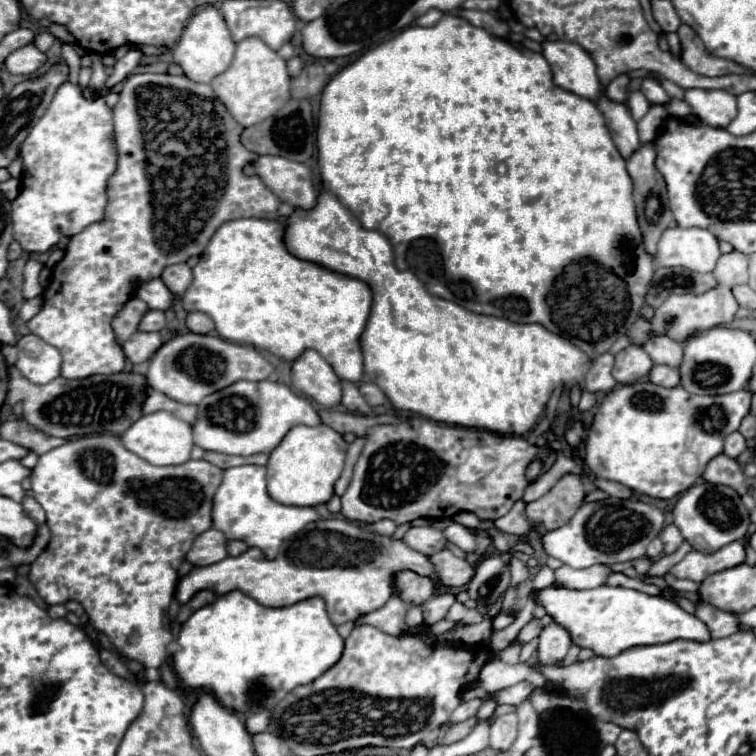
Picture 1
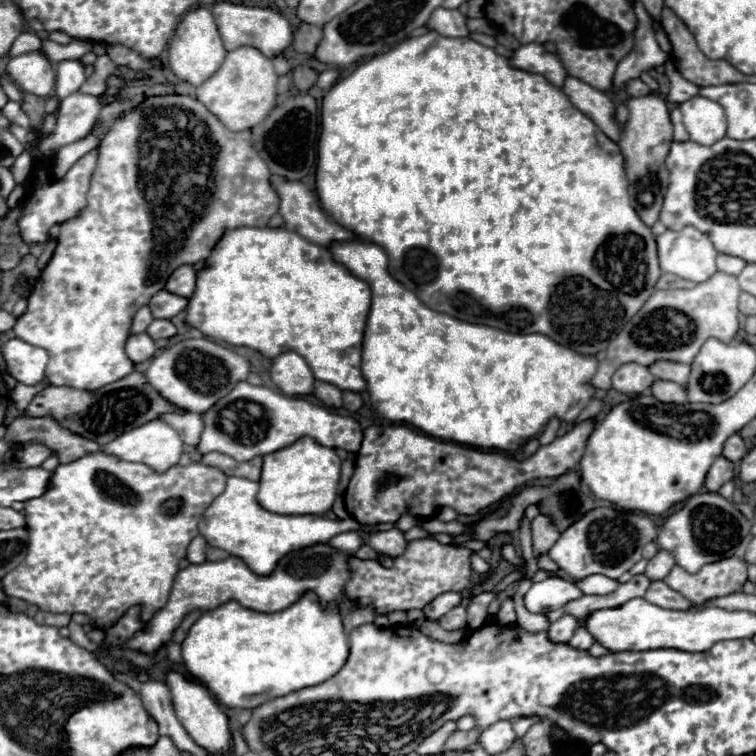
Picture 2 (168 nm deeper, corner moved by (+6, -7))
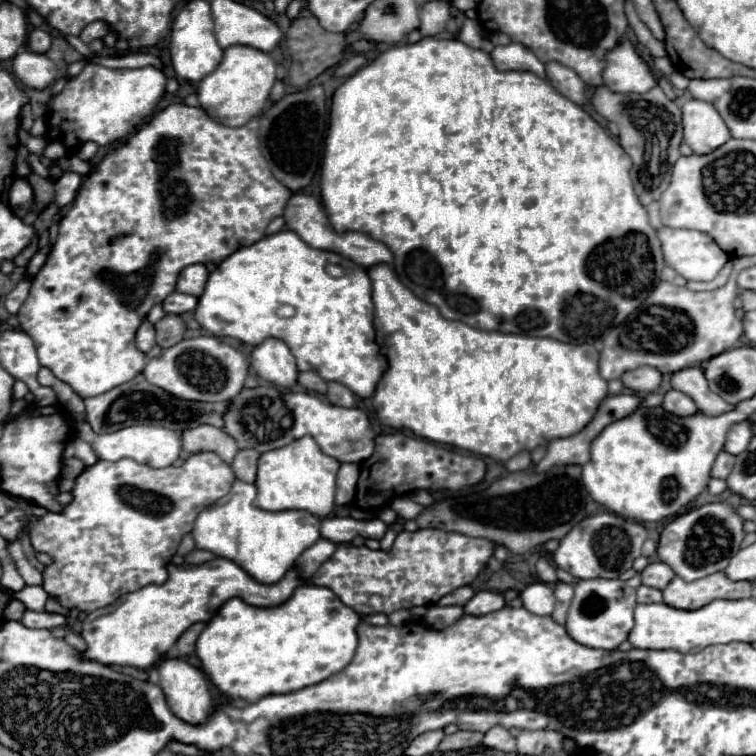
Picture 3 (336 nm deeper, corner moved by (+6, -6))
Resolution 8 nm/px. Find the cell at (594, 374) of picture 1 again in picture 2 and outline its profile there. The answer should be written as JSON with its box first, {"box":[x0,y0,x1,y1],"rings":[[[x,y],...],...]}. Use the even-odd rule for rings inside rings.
{"box":[591,272,741,390],"rings":[[[715,272],[709,280],[697,284],[691,290],[657,290],[649,302],[625,324],[607,348],[607,356],[599,362],[597,374],[591,378],[591,386],[597,390],[611,388],[613,372],[627,362],[637,362],[649,366],[653,360],[677,360],[691,364],[693,356],[699,352],[707,338],[719,338],[721,342],[731,342],[739,330],[739,310],[737,298],[741,294],[737,276]],[[617,350],[617,352],[615,352]],[[617,354],[617,356],[615,356]],[[617,358],[617,362],[615,362]]]}

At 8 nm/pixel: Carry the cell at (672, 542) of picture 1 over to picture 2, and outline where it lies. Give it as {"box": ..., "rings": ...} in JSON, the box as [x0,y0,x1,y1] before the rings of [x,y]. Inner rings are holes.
{"box":[645,550,675,580],"rings":[[[659,550],[659,552],[649,560],[645,574],[647,574],[651,580],[663,580],[663,578],[671,572],[673,566],[675,566],[673,554],[667,552],[667,550]]]}

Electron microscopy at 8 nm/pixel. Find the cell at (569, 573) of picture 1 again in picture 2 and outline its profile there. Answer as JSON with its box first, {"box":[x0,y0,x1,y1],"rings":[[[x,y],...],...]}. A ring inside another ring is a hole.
{"box":[525,576,583,614],"rings":[[[551,576],[543,582],[535,582],[525,594],[525,608],[533,614],[545,614],[549,610],[557,610],[569,600],[581,598],[583,592],[573,582]]]}

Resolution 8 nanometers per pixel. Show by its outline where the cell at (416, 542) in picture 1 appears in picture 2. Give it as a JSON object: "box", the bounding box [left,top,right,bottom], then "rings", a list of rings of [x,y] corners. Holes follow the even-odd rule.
{"box":[365,528,407,558],"rings":[[[393,528],[393,530],[387,530],[387,532],[369,534],[365,544],[369,544],[377,552],[383,552],[383,554],[387,554],[391,558],[397,558],[397,556],[401,556],[407,550],[405,534],[399,528]]]}

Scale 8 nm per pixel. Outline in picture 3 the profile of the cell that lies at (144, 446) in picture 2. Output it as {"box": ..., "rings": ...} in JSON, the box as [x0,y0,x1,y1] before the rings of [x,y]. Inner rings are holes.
{"box":[77,423,181,469],"rings":[[[83,423],[77,435],[79,439],[87,441],[93,447],[95,455],[103,461],[119,461],[127,457],[137,463],[145,463],[149,467],[159,469],[159,467],[173,465],[181,453],[181,435],[167,427],[157,427],[157,425],[133,425],[133,427],[113,431],[113,433],[95,433],[89,423]]]}

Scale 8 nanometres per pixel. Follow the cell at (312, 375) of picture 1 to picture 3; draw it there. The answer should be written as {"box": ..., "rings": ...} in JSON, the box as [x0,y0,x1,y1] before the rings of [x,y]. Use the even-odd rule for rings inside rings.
{"box":[251,337,297,389],"rings":[[[269,337],[259,343],[251,351],[251,367],[261,379],[277,387],[285,389],[297,383],[297,363],[281,339]]]}

